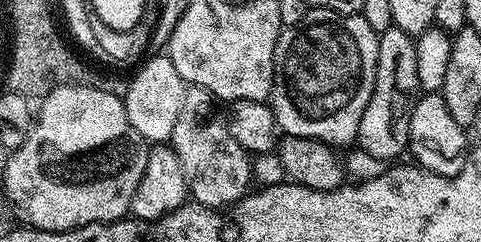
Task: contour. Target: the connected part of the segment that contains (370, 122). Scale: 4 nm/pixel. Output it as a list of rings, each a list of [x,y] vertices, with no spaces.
[[[394,27],[379,34],[377,47],[377,71],[375,72],[375,90],[365,107],[365,115],[361,115],[359,124],[358,148],[369,151],[369,155],[377,155],[377,159],[391,163],[402,153],[408,152],[411,144],[411,111],[412,102],[407,102],[403,89],[399,86],[399,61],[413,63],[417,59],[415,37],[410,33]]]

